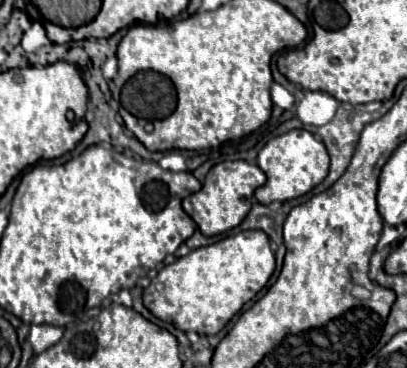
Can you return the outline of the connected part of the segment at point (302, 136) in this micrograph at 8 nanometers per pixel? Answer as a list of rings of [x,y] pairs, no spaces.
[[[293,129],[289,133],[283,133],[279,137],[273,137],[257,157],[259,167],[267,175],[267,183],[257,189],[255,197],[263,205],[271,205],[273,201],[291,201],[295,197],[301,197],[309,193],[313,187],[317,187],[329,171],[329,155],[321,141],[317,141],[309,131],[305,129]]]

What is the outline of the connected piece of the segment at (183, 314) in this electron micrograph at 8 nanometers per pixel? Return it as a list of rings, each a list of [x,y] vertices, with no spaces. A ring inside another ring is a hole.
[[[257,229],[241,231],[213,245],[199,247],[159,271],[143,291],[143,305],[155,317],[167,319],[185,333],[195,331],[199,335],[215,335],[267,285],[273,271],[275,255],[269,247],[269,237]]]

